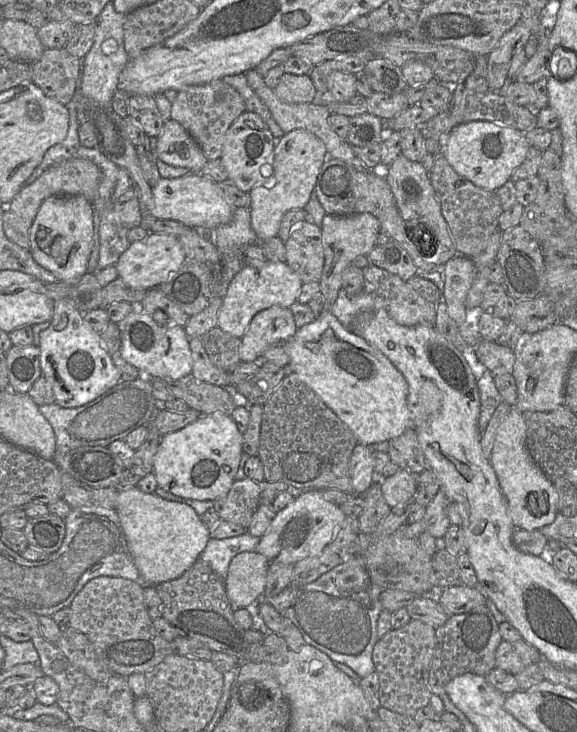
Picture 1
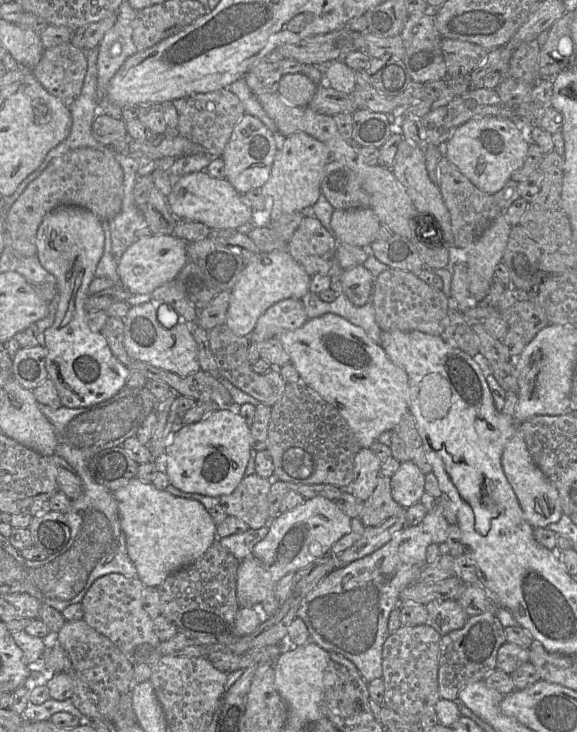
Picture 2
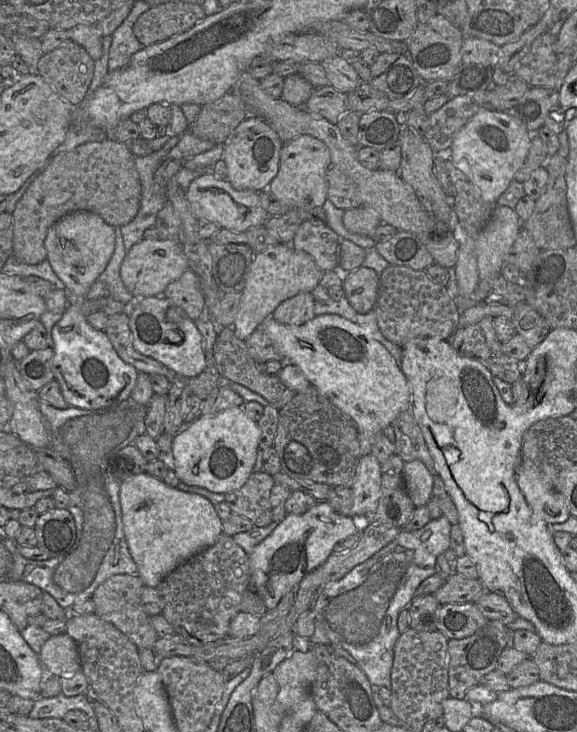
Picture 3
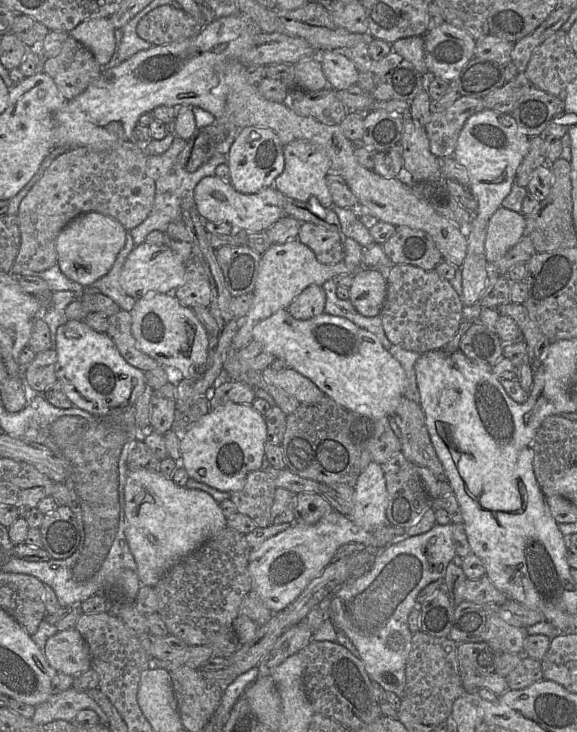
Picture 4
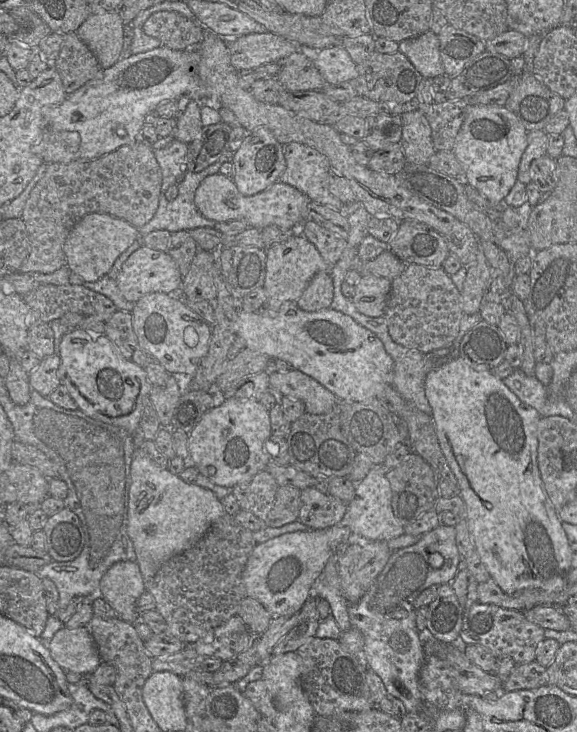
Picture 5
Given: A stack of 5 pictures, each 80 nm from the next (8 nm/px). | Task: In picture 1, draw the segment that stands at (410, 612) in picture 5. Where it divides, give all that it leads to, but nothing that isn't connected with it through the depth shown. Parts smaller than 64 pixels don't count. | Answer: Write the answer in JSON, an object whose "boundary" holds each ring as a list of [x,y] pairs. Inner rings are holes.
{"boundary":[[[440,489],[426,506],[423,519],[413,524],[405,524],[401,528],[402,534],[408,538],[417,539],[423,532],[428,532],[434,538],[443,538],[451,525],[447,508],[450,501],[445,492]],[[342,553],[342,563],[315,581],[303,586],[290,584],[268,601],[299,629],[306,644],[327,654],[334,663],[349,666],[363,678],[375,671],[372,651],[379,640],[377,621],[384,610],[380,601],[384,590],[371,581],[363,557]]]}

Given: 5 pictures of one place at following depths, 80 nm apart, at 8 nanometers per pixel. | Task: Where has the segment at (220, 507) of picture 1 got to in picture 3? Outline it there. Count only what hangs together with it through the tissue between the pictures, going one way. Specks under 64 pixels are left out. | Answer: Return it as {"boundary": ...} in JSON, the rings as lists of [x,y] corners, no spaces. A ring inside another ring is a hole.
{"boundary":[[[264,471],[252,473],[239,489],[225,494],[232,513],[249,519],[254,526],[264,527],[273,522],[270,504],[273,477]]]}

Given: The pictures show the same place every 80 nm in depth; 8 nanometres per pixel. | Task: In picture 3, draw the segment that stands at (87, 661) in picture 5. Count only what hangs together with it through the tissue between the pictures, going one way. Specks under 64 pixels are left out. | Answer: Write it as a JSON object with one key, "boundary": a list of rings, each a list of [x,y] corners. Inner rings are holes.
{"boundary":[[[65,632],[51,635],[38,656],[47,675],[69,676],[80,670],[77,645]]]}

